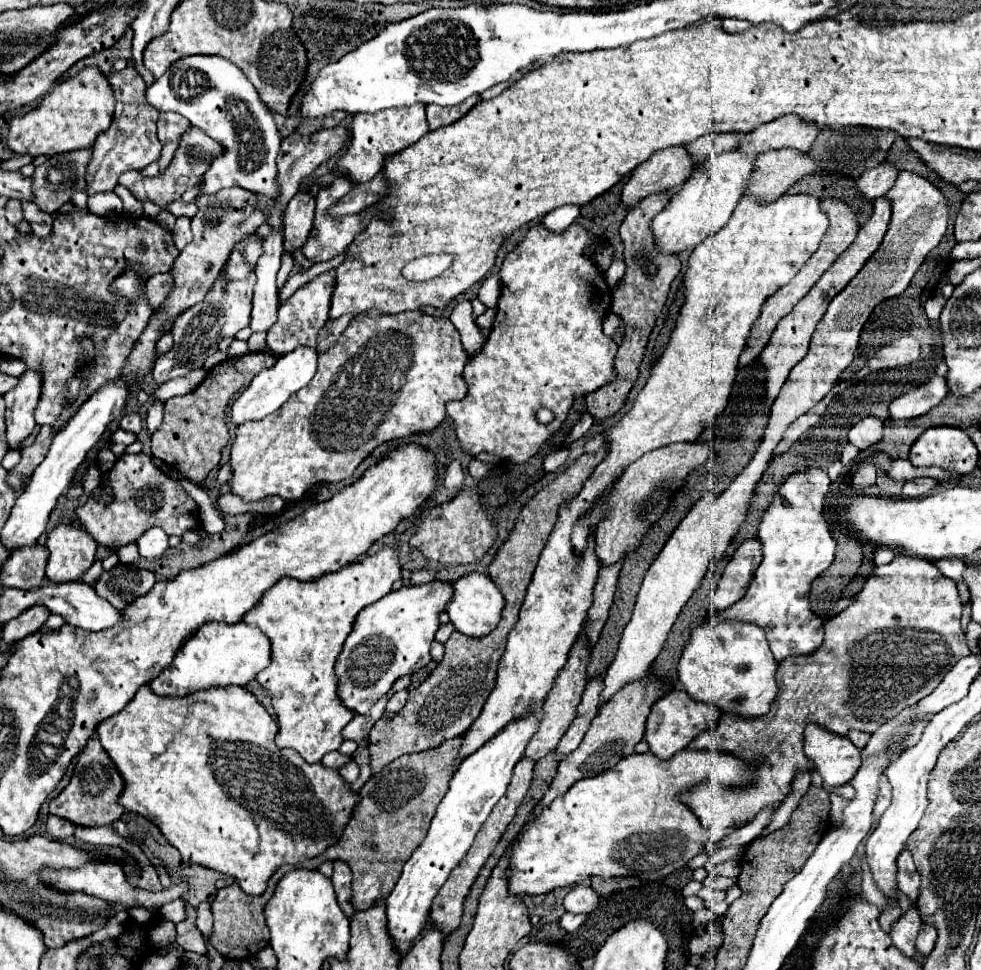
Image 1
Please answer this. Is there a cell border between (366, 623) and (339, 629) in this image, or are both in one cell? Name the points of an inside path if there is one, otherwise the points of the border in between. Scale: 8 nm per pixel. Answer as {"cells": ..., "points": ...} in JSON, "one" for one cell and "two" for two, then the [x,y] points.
{"cells":"two","points":[[338,657],[342,652],[344,641],[352,632],[357,616],[362,612],[362,609],[372,605],[372,603],[376,603],[380,599]]}

